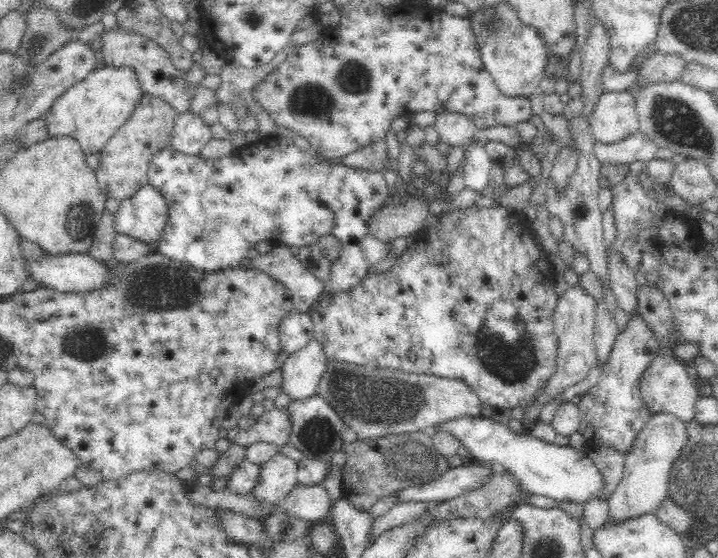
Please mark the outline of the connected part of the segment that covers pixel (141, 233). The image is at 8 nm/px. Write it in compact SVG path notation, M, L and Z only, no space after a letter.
M142 186L137 194L121 201L118 210L113 214L118 234L144 243L152 252L157 252L162 232L170 220L168 202L154 186Z

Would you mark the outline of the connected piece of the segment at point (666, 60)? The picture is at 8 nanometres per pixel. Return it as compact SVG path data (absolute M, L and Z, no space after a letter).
M655 53L649 56L644 64L636 70L640 85L652 81L670 82L679 79L685 67L685 62L676 54Z

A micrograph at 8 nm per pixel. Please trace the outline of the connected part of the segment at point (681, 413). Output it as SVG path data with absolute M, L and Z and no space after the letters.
M663 350L652 359L639 380L639 390L643 403L652 413L673 414L681 421L694 419L694 406L699 400L695 383L686 373L686 363L674 358L668 350Z

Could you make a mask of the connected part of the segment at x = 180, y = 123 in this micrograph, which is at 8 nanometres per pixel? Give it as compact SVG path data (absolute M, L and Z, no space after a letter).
M179 114L173 128L170 147L184 155L198 155L213 140L211 127L202 121L200 115Z

